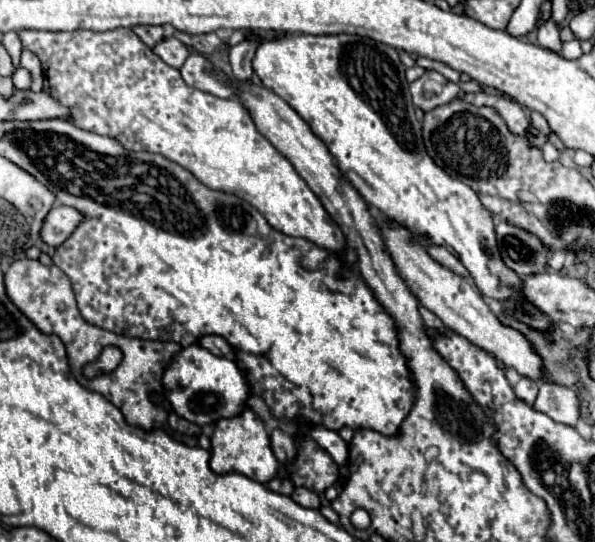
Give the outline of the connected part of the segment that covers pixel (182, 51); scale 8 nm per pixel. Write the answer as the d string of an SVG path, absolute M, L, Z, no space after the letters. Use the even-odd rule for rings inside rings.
M164 38L162 42L158 42L152 48L152 52L156 56L160 56L172 68L180 68L184 64L186 56L188 56L188 48L180 40L176 40L176 38Z

